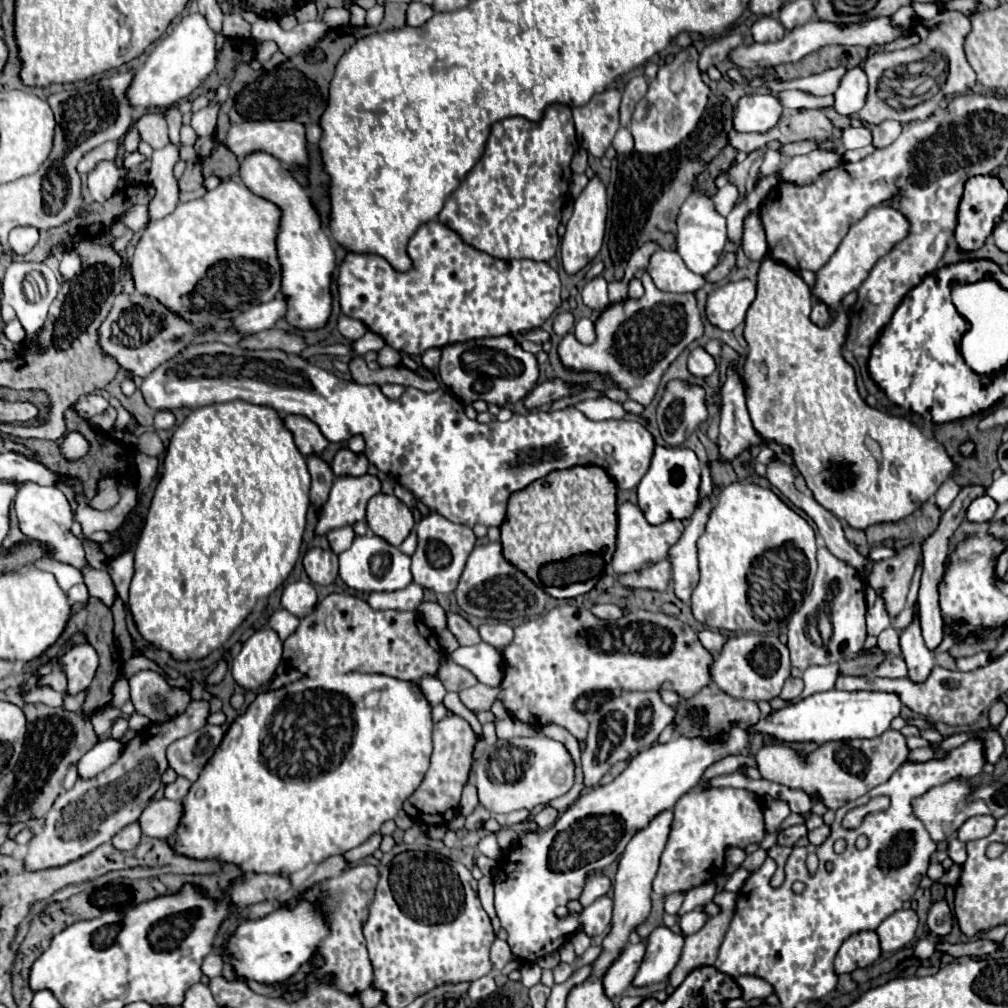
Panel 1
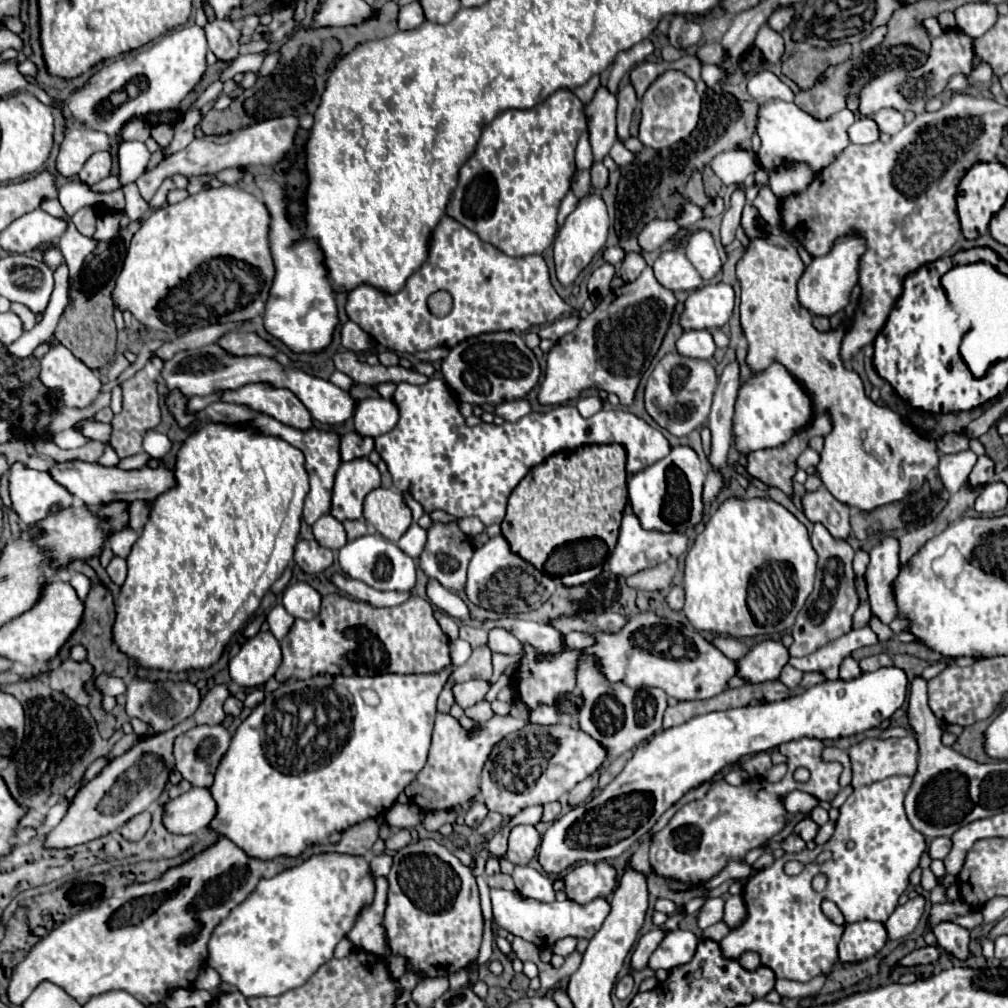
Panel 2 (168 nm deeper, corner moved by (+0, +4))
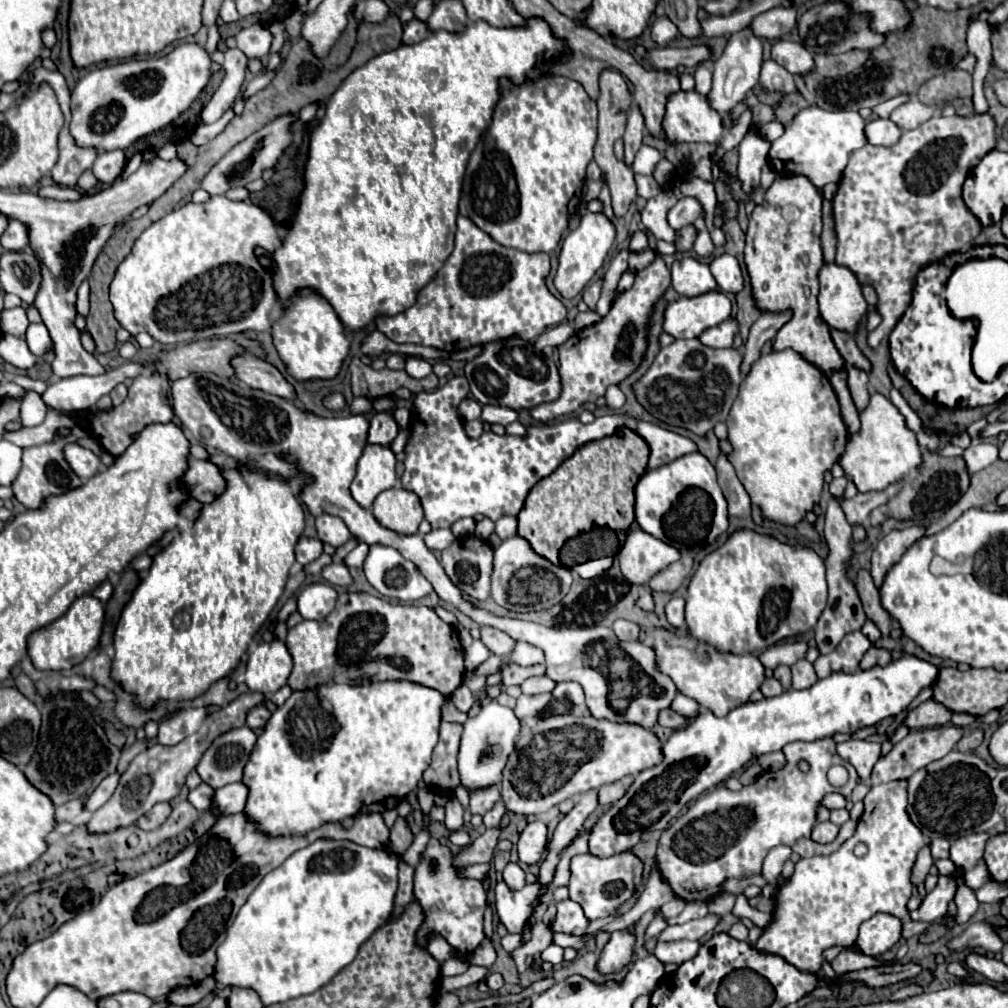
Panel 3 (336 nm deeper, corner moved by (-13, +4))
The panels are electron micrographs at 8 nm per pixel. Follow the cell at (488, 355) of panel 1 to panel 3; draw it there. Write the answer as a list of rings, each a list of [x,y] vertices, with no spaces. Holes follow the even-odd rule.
[[[518,336],[488,342],[482,346],[482,352],[466,362],[464,374],[470,382],[470,392],[480,404],[496,404],[508,408],[534,408],[540,402],[556,400],[560,396],[560,376],[556,364],[540,356],[532,342]]]

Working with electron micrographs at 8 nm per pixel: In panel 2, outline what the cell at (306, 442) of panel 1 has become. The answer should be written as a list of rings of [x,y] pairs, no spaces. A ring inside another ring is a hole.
[[[255,382],[255,384],[245,384],[243,388],[225,392],[221,400],[245,404],[251,410],[265,412],[277,418],[279,422],[295,426],[299,430],[311,428],[311,414],[301,404],[301,400],[287,388],[273,388],[265,382]]]

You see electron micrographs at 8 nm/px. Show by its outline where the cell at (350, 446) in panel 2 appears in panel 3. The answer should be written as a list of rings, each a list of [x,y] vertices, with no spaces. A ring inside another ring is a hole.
[[[382,412],[374,414],[370,418],[370,430],[368,430],[368,444],[380,444],[390,446],[392,440],[398,436],[398,426],[392,418],[392,414]]]

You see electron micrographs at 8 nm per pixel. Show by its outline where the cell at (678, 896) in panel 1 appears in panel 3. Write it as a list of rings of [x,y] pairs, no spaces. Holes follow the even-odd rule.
[[[674,898],[674,900],[670,900],[670,902],[666,902],[662,908],[660,908],[660,912],[666,916],[666,918],[674,918],[674,916],[678,916],[682,910],[684,910],[684,900],[680,900],[680,898]]]

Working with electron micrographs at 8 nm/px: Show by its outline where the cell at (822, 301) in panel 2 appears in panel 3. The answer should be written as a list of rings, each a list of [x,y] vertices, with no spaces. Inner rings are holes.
[[[824,264],[818,274],[820,280],[820,314],[830,328],[854,332],[860,318],[866,314],[866,300],[858,278],[840,264]]]

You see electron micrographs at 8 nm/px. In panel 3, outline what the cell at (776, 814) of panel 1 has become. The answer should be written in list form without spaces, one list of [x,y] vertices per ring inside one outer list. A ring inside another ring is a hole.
[[[826,794],[822,798],[822,806],[826,806],[828,810],[836,810],[836,808],[844,808],[846,806],[846,800],[840,794]]]

